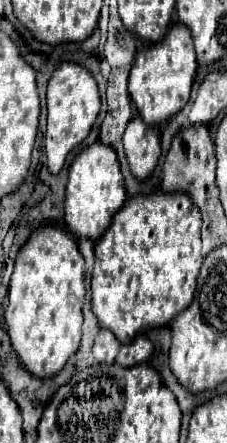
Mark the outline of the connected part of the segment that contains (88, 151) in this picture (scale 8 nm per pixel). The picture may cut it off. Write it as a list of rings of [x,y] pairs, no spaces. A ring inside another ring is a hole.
[[[94,143],[86,147],[70,165],[66,185],[66,229],[78,239],[86,237],[96,241],[110,227],[112,217],[122,209],[126,199],[128,197],[116,153],[110,147],[104,147],[104,143]]]

